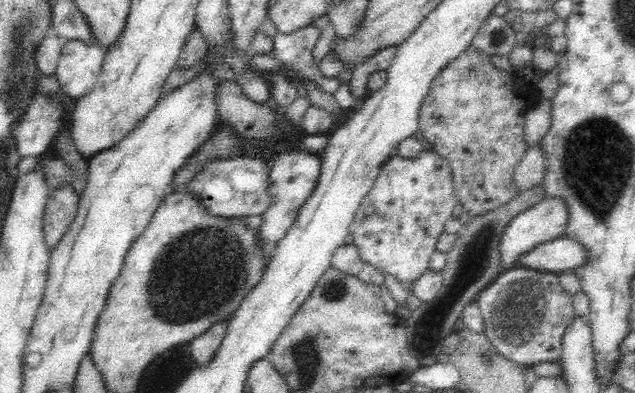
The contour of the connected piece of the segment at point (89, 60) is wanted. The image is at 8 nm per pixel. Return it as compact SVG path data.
M65 40L54 76L59 81L61 92L76 99L93 90L105 60L105 50L93 40Z

